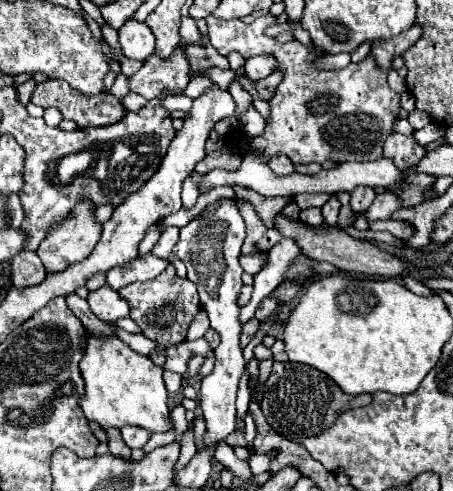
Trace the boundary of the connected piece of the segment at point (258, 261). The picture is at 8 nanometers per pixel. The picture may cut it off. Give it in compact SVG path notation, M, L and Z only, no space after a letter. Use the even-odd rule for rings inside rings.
M266 254L262 258L260 256L258 258L256 256L240 256L240 266L246 268L248 274L256 274L264 262L266 262Z

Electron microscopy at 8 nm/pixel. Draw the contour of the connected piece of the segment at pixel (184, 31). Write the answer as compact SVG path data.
M186 16L186 18L181 18L181 25L179 34L183 42L198 42L202 38L198 26L196 26L196 20Z

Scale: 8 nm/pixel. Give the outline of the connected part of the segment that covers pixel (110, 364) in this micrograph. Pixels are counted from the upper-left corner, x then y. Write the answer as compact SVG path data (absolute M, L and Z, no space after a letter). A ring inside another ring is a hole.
M88 336L80 372L86 382L86 394L82 396L84 416L96 422L100 428L124 428L138 426L150 434L172 430L172 416L168 408L168 390L162 380L162 368L154 366L148 356L130 350L120 338L96 338Z

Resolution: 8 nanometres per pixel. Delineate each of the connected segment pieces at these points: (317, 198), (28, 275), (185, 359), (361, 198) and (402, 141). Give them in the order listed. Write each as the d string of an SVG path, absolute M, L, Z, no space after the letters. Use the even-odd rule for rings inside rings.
M298 194L296 202L304 210L304 208L310 208L310 206L322 206L328 198L330 198L330 194Z
M22 250L10 260L10 274L14 286L34 286L46 278L46 268L34 250Z
M204 338L196 340L196 342L188 342L184 340L182 344L174 344L170 348L164 348L164 354L166 354L166 370L170 372L178 372L178 374L184 374L184 368L186 364L190 362L190 358L194 354L200 354L200 356L206 356L210 354L212 348L208 346L208 342Z
M358 186L354 192L352 192L352 200L350 200L350 206L354 212L364 212L370 208L370 204L374 202L376 198L376 190L374 188L364 188L364 186Z
M392 132L386 138L384 152L382 152L382 156L392 158L398 168L406 168L406 166L416 164L424 154L426 154L426 150L422 146L418 146L412 136L402 136L396 132Z

